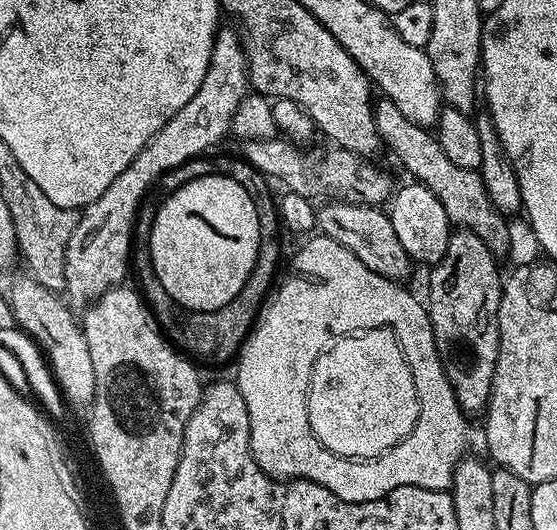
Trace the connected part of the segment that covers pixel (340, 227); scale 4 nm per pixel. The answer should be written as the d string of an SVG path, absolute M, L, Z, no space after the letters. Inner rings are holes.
M334 200L322 205L325 206L317 209L317 229L324 236L347 247L347 251L351 251L351 255L355 255L355 259L359 259L363 267L371 267L371 271L383 275L388 281L408 282L408 277L412 275L413 269L415 270L415 263L407 255L403 243L399 243L395 236L395 227L391 227L391 219L384 208L351 205L348 201Z

